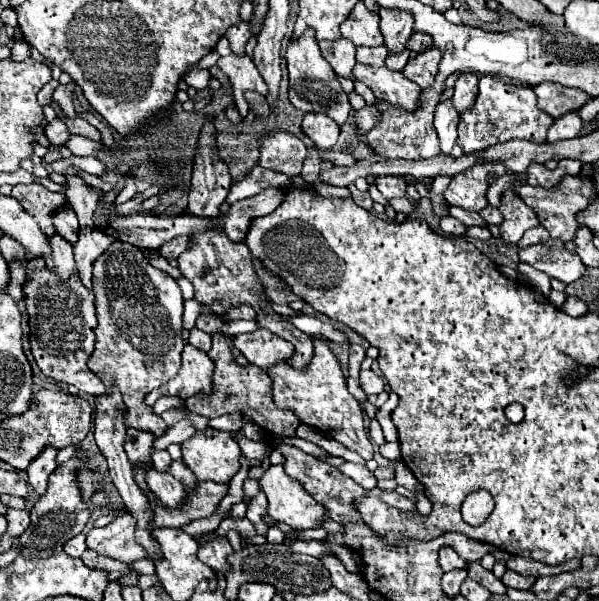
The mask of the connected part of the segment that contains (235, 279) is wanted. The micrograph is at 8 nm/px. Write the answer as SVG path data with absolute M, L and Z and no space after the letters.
M207 230L203 234L191 236L191 246L177 258L179 270L183 276L191 280L195 286L195 300L199 304L205 304L213 308L217 316L225 316L231 308L239 304L249 304L257 312L257 324L269 332L275 332L283 340L291 342L295 348L295 354L289 358L289 364L293 368L305 368L313 358L313 342L307 334L297 330L293 324L285 322L277 312L271 310L269 302L265 300L267 294L261 290L261 282L257 280L257 274L251 266L251 254L249 248L241 242L229 240L229 236L223 230Z

